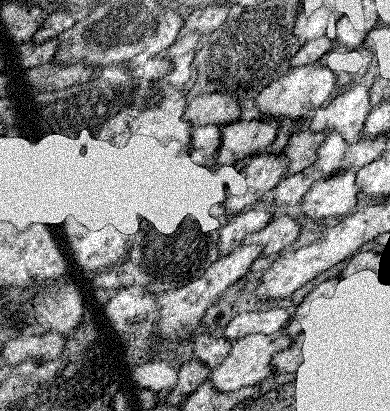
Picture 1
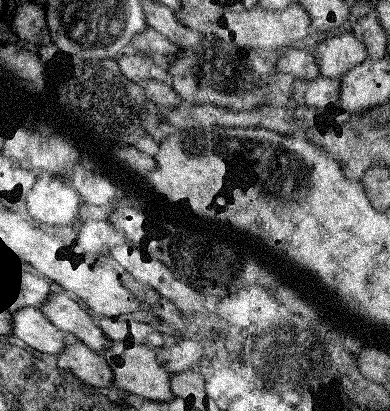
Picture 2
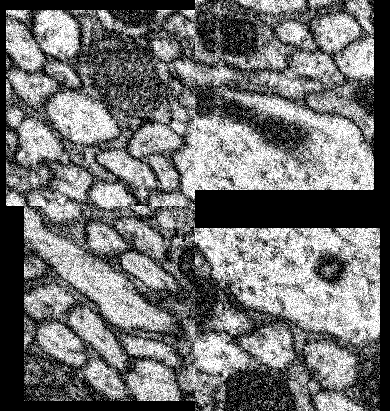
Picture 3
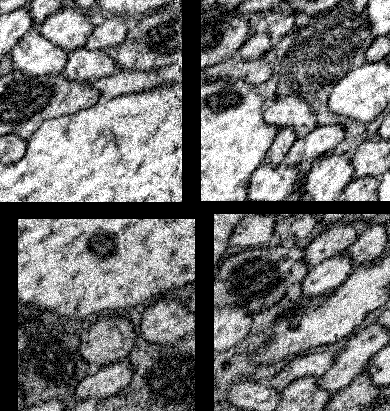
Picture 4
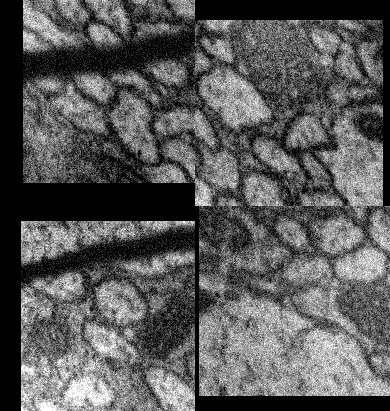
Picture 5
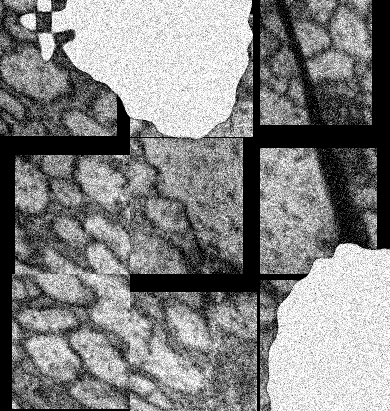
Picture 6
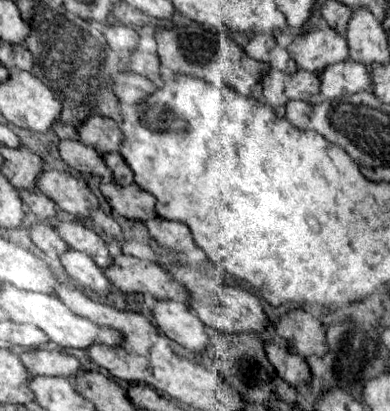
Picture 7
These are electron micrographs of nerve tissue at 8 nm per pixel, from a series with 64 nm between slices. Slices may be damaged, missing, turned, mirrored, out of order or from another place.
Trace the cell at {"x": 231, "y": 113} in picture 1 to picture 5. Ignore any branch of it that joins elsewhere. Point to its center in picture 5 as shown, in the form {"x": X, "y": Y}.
{"x": 305, "y": 131}

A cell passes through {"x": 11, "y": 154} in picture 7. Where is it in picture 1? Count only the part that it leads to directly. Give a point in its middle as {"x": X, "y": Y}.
{"x": 302, "y": 150}

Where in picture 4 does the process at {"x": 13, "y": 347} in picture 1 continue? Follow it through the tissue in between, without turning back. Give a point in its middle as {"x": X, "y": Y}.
{"x": 116, "y": 376}

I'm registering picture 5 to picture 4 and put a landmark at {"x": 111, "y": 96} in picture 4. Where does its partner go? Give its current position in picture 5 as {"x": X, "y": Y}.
{"x": 290, "y": 308}

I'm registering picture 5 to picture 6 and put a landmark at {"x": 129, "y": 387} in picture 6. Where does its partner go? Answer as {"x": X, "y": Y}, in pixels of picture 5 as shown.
{"x": 119, "y": 108}

